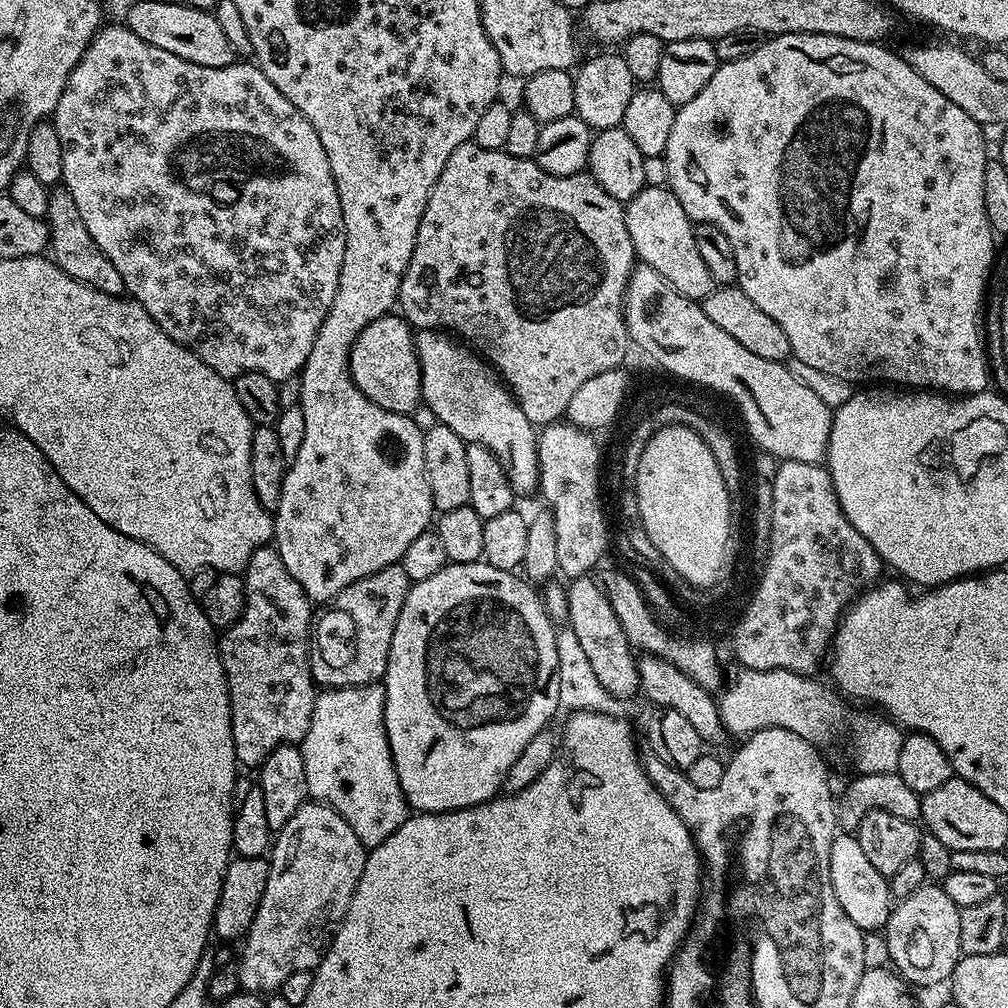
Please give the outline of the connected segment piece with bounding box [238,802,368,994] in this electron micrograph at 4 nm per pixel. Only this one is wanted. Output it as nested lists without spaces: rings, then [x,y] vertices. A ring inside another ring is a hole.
[[[306,802],[293,818],[280,828],[273,839],[268,856],[268,877],[262,902],[247,936],[242,941],[244,953],[238,956],[240,986],[243,991],[272,994],[290,978],[290,974],[312,972],[320,965],[320,957],[331,941],[334,929],[350,906],[350,898],[362,878],[367,849],[340,814],[327,804]]]

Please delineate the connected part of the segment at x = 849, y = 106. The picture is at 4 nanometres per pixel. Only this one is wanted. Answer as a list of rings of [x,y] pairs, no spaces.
[[[791,32],[791,33],[790,33],[790,34],[782,34],[782,35],[781,35],[781,36],[774,36],[774,37],[771,37],[771,38],[768,38],[768,39],[765,39],[765,42],[764,42],[764,44],[763,44],[763,45],[762,45],[762,46],[758,46],[758,50],[754,50],[754,54],[746,54],[746,58],[738,58],[738,59],[737,59],[737,60],[735,60],[735,61],[734,61],[734,62],[726,62],[726,63],[725,63],[725,64],[720,64],[720,65],[719,65],[719,67],[717,67],[717,69],[716,69],[716,73],[715,73],[715,74],[714,74],[714,78],[710,78],[710,82],[706,82],[706,86],[702,86],[702,90],[701,90],[701,91],[700,91],[700,92],[699,92],[699,93],[698,93],[698,94],[694,94],[694,98],[690,98],[690,102],[686,102],[686,103],[685,103],[685,104],[682,104],[682,105],[679,105],[679,107],[677,107],[677,109],[676,109],[676,117],[675,117],[675,118],[674,118],[674,127],[672,127],[672,129],[670,129],[670,138],[669,138],[669,139],[668,139],[668,141],[666,141],[666,150],[665,150],[665,151],[664,151],[664,154],[663,154],[663,158],[664,158],[664,161],[665,161],[665,162],[666,162],[666,174],[667,174],[667,175],[668,175],[668,182],[667,182],[667,187],[669,187],[669,188],[671,188],[671,190],[672,190],[672,193],[674,193],[674,194],[675,194],[675,195],[676,195],[676,197],[677,197],[677,198],[678,198],[678,202],[682,202],[682,210],[686,210],[686,214],[687,214],[687,215],[688,215],[688,217],[689,217],[689,218],[691,218],[691,220],[692,220],[692,221],[693,221],[693,222],[695,222],[695,223],[696,223],[696,224],[713,224],[713,225],[714,225],[714,226],[718,226],[718,230],[722,230],[722,234],[726,234],[726,238],[730,238],[730,246],[734,246],[734,254],[735,254],[735,255],[736,255],[736,257],[737,257],[737,258],[738,258],[738,274],[737,274],[737,275],[736,275],[736,279],[737,279],[737,281],[738,281],[738,287],[740,287],[740,288],[741,288],[741,290],[743,290],[743,292],[744,292],[744,293],[746,293],[746,295],[748,295],[748,296],[749,296],[749,297],[750,297],[750,299],[751,299],[751,300],[752,300],[752,301],[753,301],[753,302],[755,302],[755,304],[757,304],[757,305],[758,305],[758,307],[759,307],[759,308],[761,308],[761,309],[762,309],[762,311],[764,311],[764,313],[766,313],[766,314],[770,314],[770,318],[774,318],[774,322],[778,322],[778,326],[782,326],[782,330],[783,330],[783,331],[784,331],[784,333],[786,333],[786,338],[790,338],[790,346],[791,346],[791,347],[792,347],[792,356],[793,356],[793,357],[795,357],[795,359],[798,359],[798,360],[801,360],[801,361],[802,361],[802,362],[807,362],[807,364],[808,364],[808,365],[809,365],[809,366],[814,366],[814,370],[822,370],[822,374],[834,374],[834,378],[842,378],[842,379],[843,379],[843,380],[849,380],[849,382],[851,382],[851,383],[852,383],[852,385],[853,385],[853,386],[860,386],[860,385],[863,385],[863,384],[860,384],[860,383],[862,383],[862,382],[863,382],[863,380],[889,380],[889,382],[890,382],[890,383],[892,383],[892,384],[889,384],[889,385],[892,385],[892,386],[907,386],[907,387],[908,387],[908,388],[909,388],[909,389],[912,389],[912,390],[935,390],[935,391],[937,391],[937,392],[939,392],[939,393],[941,393],[941,394],[975,394],[975,393],[977,393],[977,392],[983,392],[983,391],[985,391],[985,389],[987,389],[987,388],[988,388],[988,387],[989,387],[989,384],[990,384],[990,369],[989,369],[989,367],[988,367],[988,352],[987,352],[987,350],[985,350],[985,349],[984,349],[984,330],[983,330],[983,327],[982,327],[982,313],[983,313],[983,311],[984,311],[984,301],[985,301],[985,299],[986,299],[986,293],[987,293],[987,290],[988,290],[988,277],[989,277],[989,276],[991,276],[991,275],[993,275],[993,272],[994,272],[994,261],[995,261],[995,260],[996,260],[996,259],[997,259],[997,257],[996,257],[996,258],[995,258],[995,256],[996,256],[996,244],[995,244],[995,242],[996,242],[996,243],[997,243],[997,241],[996,241],[996,240],[995,240],[995,239],[994,239],[994,233],[993,233],[993,231],[992,231],[992,227],[991,227],[991,226],[990,226],[990,222],[989,222],[989,221],[988,221],[988,219],[987,219],[987,218],[986,218],[986,198],[982,198],[982,181],[984,181],[984,177],[985,177],[985,175],[986,175],[986,166],[987,166],[987,165],[988,165],[988,162],[989,162],[989,159],[990,159],[990,153],[988,153],[988,148],[987,148],[987,146],[986,146],[986,145],[984,145],[984,132],[985,132],[985,129],[984,129],[984,128],[983,128],[983,127],[982,127],[982,125],[980,125],[980,124],[979,124],[979,123],[978,123],[978,122],[977,122],[977,120],[975,120],[975,119],[974,119],[974,118],[970,118],[970,114],[966,114],[966,110],[962,110],[962,106],[954,106],[954,102],[950,102],[950,98],[946,98],[946,94],[942,94],[942,93],[941,93],[941,92],[939,92],[939,91],[938,91],[938,90],[934,90],[934,86],[930,86],[930,82],[926,82],[926,78],[922,78],[922,74],[918,74],[918,73],[917,73],[917,72],[915,72],[915,70],[913,70],[913,68],[912,68],[912,67],[910,67],[910,65],[909,65],[909,64],[908,64],[908,63],[907,63],[907,62],[905,62],[905,60],[904,60],[904,58],[903,58],[903,55],[900,55],[900,54],[897,54],[897,53],[896,53],[896,56],[895,56],[895,54],[894,54],[894,53],[892,53],[892,52],[891,52],[891,50],[890,50],[890,49],[888,49],[888,48],[883,48],[883,47],[884,47],[884,46],[885,46],[885,45],[884,45],[884,44],[883,44],[883,43],[880,43],[880,42],[869,42],[869,41],[867,41],[867,40],[851,40],[851,39],[850,39],[850,38],[838,38],[838,37],[837,37],[837,36],[827,36],[827,35],[826,35],[826,34],[810,34],[810,33],[809,33],[809,32]]]

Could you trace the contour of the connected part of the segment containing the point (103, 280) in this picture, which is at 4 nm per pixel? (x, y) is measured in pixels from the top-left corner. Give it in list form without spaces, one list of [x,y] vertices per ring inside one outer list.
[[[60,186],[49,191],[46,223],[51,259],[67,276],[102,294],[125,295],[122,274],[118,274],[118,270],[114,270],[110,258],[106,258],[102,254],[102,250],[98,250],[96,243],[90,238],[90,232],[82,223],[82,214],[78,214],[78,206],[75,205],[74,198],[70,198],[67,188]]]

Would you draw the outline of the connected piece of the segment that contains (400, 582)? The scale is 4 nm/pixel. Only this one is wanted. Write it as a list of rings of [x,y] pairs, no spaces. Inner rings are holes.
[[[400,563],[386,564],[382,570],[368,573],[366,578],[353,580],[350,586],[331,597],[327,605],[329,608],[321,616],[319,613],[315,621],[314,635],[310,640],[312,678],[317,685],[325,689],[357,688],[363,684],[383,681],[390,654],[390,642],[394,638],[394,626],[398,622],[398,614],[402,614],[402,602],[406,602],[409,587],[410,581],[404,567]]]

